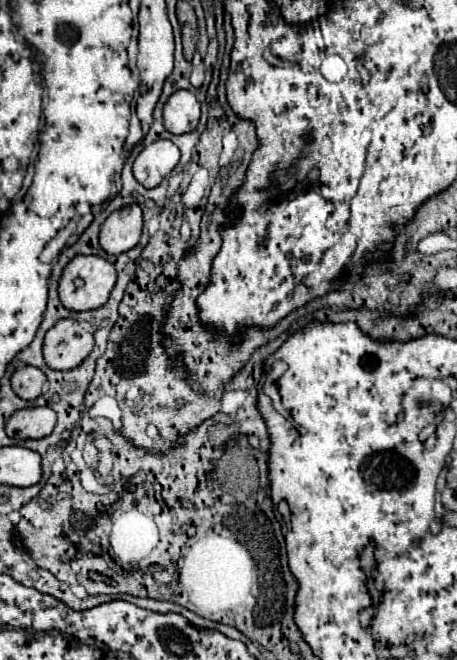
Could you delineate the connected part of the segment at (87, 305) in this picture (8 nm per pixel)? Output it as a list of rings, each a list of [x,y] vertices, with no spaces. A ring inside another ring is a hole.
[[[76,255],[62,271],[58,297],[70,311],[90,311],[102,307],[116,283],[116,269],[102,257]]]

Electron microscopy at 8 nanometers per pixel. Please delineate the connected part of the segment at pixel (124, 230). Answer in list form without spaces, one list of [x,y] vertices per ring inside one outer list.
[[[128,205],[114,211],[100,227],[100,245],[106,253],[120,255],[132,249],[142,235],[142,209]]]

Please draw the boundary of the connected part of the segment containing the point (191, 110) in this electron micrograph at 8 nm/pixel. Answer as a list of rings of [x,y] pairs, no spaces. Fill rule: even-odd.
[[[176,91],[164,105],[164,127],[174,135],[196,129],[200,119],[200,103],[190,91]]]

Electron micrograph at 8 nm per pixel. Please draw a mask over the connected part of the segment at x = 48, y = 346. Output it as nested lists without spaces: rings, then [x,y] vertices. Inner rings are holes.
[[[60,319],[44,337],[44,359],[50,369],[78,367],[94,347],[94,337],[76,319]]]

